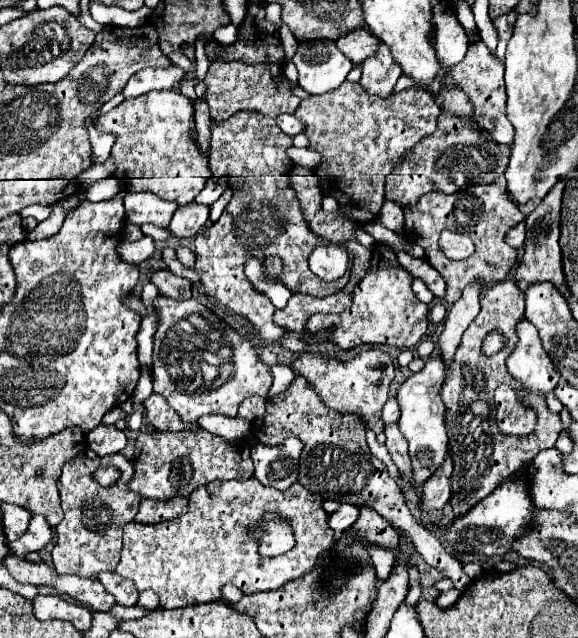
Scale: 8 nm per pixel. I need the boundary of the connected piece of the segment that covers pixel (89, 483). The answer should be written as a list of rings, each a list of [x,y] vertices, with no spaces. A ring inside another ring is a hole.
[[[89,449],[79,453],[79,457],[67,461],[63,465],[59,477],[59,493],[61,493],[61,507],[63,507],[63,521],[55,527],[57,529],[57,543],[51,551],[53,565],[57,573],[79,575],[79,577],[93,577],[97,571],[115,571],[121,559],[121,541],[123,541],[123,525],[135,519],[139,509],[141,495],[131,493],[127,483],[135,467],[129,459],[121,453],[109,457],[97,457]],[[99,467],[119,467],[121,477],[113,487],[99,487],[93,481],[93,471]]]

